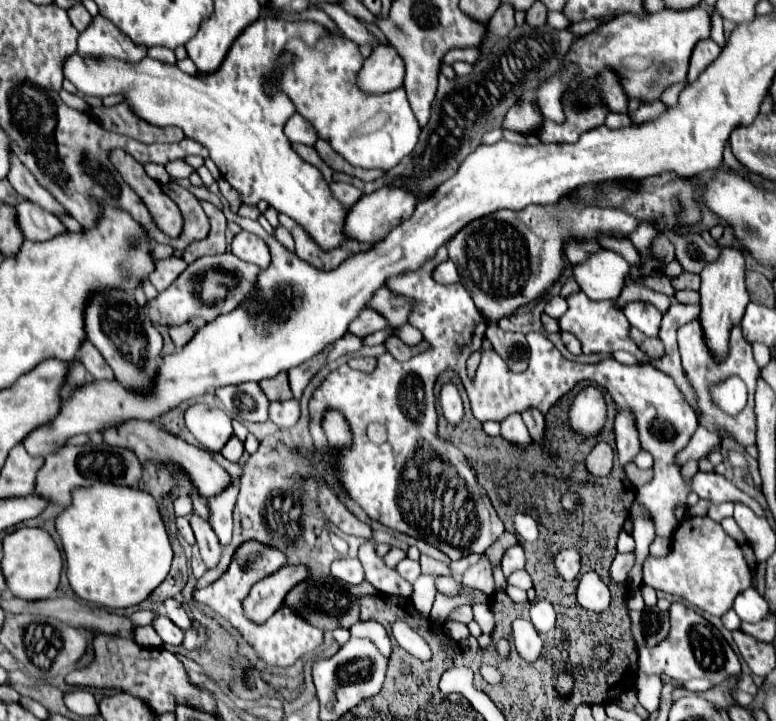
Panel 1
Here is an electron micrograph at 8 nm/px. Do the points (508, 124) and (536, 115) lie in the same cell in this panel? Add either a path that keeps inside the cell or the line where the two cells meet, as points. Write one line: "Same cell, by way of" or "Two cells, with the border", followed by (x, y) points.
Same cell, by way of (522, 125)

